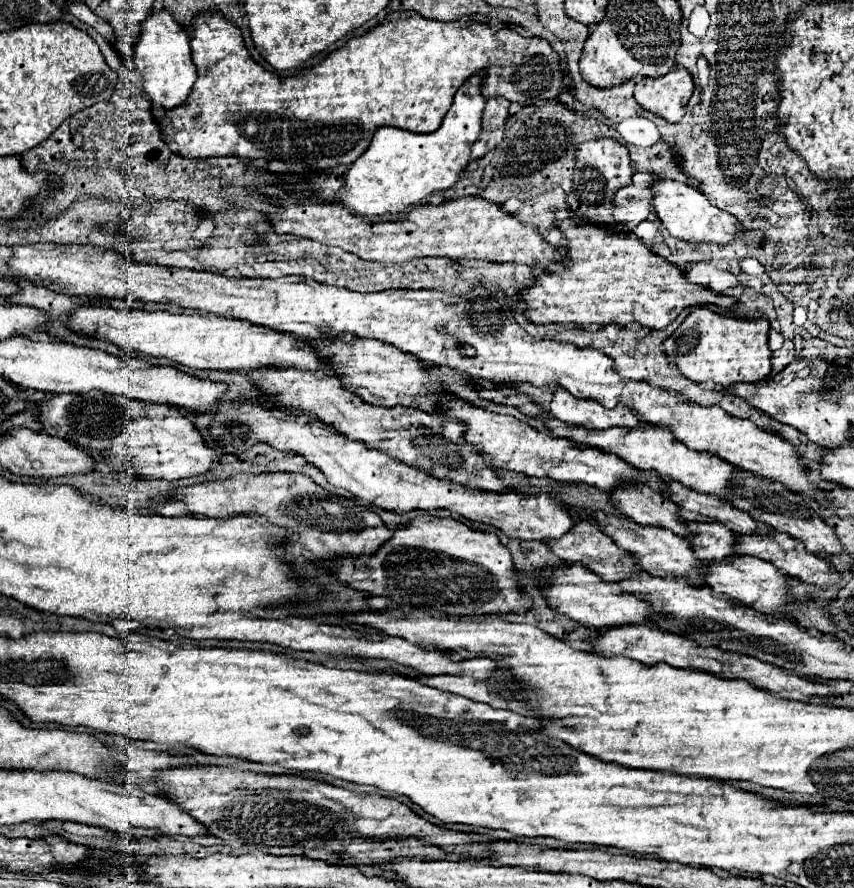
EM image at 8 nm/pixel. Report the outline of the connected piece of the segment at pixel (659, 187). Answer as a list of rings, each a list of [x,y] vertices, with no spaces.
[[[658,179],[652,183],[652,205],[660,219],[660,223],[668,229],[668,233],[676,239],[684,241],[712,241],[726,245],[730,243],[740,231],[742,225],[736,221],[734,215],[718,209],[704,197],[704,193],[698,191],[698,187],[670,181],[670,179]]]

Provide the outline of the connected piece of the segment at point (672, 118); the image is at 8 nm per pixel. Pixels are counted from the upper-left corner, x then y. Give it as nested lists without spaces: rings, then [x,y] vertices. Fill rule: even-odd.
[[[676,67],[672,73],[658,79],[640,79],[636,83],[634,97],[646,111],[666,119],[668,123],[678,123],[686,113],[692,91],[692,75],[684,67]]]

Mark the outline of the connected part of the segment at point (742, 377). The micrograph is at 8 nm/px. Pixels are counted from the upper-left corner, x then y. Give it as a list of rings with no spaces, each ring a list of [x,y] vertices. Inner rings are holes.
[[[698,307],[664,341],[664,349],[666,349],[666,355],[678,365],[682,375],[688,377],[690,381],[708,381],[708,379],[712,379],[718,387],[730,387],[734,383],[758,383],[758,381],[762,381],[770,375],[772,351],[768,347],[768,331],[770,331],[770,325],[768,325],[766,317],[736,319],[736,317],[714,313],[706,307]]]

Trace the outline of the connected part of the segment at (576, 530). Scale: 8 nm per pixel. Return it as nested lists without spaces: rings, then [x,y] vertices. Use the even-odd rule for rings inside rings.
[[[576,521],[576,525],[560,539],[554,539],[554,541],[548,541],[548,549],[560,557],[562,561],[568,561],[568,563],[580,563],[584,567],[588,567],[590,571],[594,571],[596,575],[600,575],[604,581],[608,583],[618,583],[626,577],[632,575],[634,567],[636,567],[636,559],[628,553],[624,553],[622,549],[616,549],[616,543],[606,537],[604,533],[598,531],[598,527],[590,521]]]

